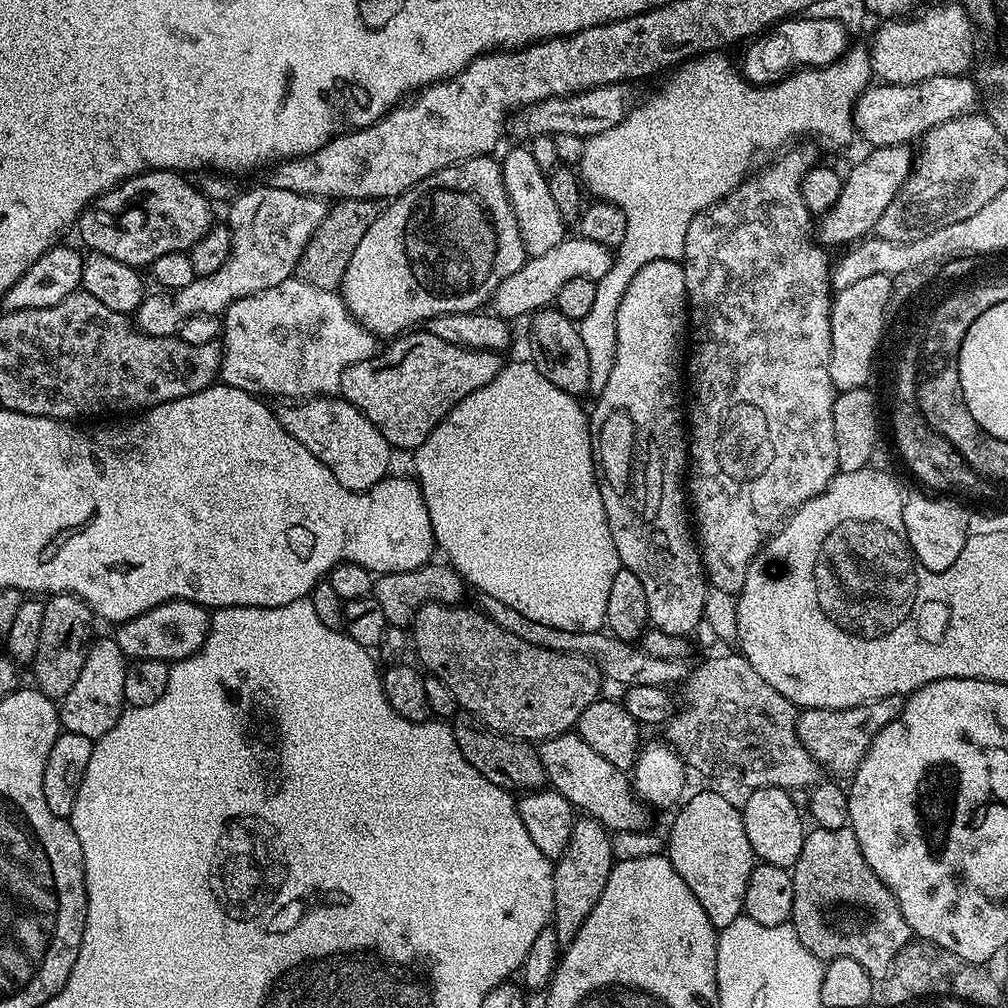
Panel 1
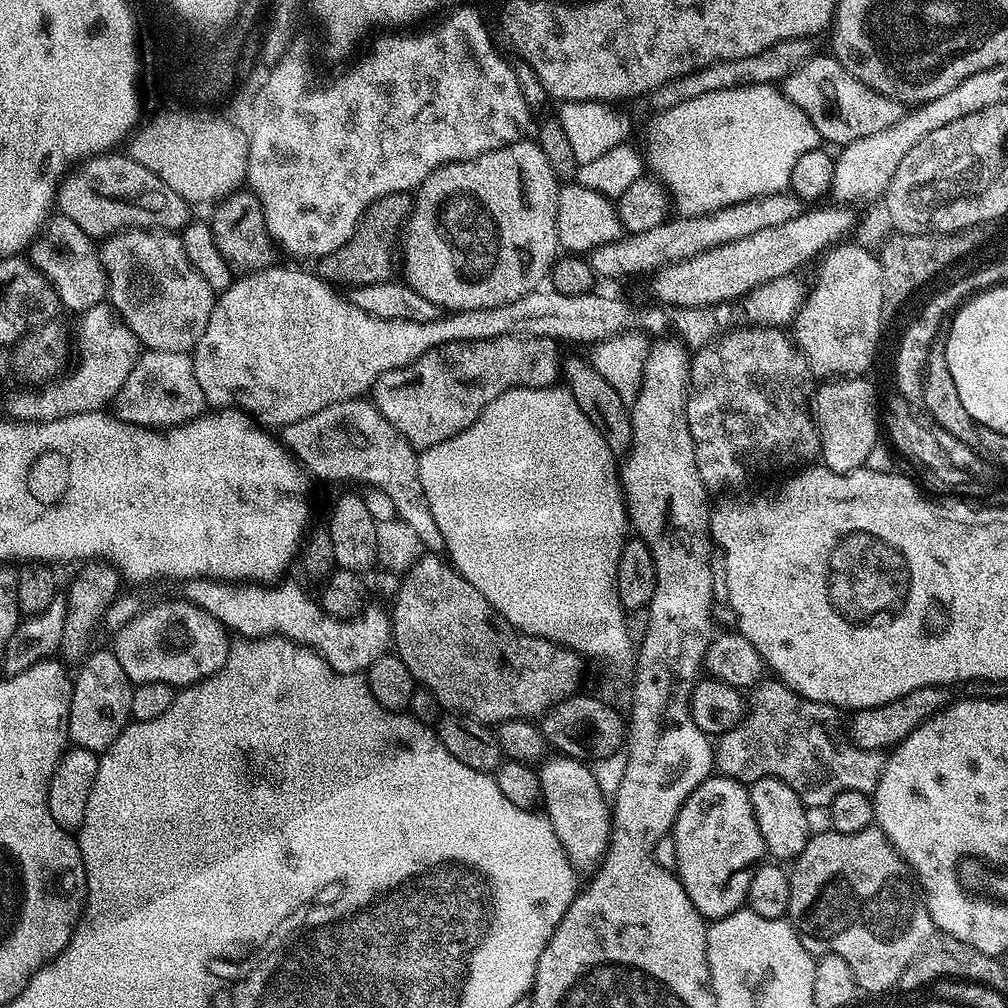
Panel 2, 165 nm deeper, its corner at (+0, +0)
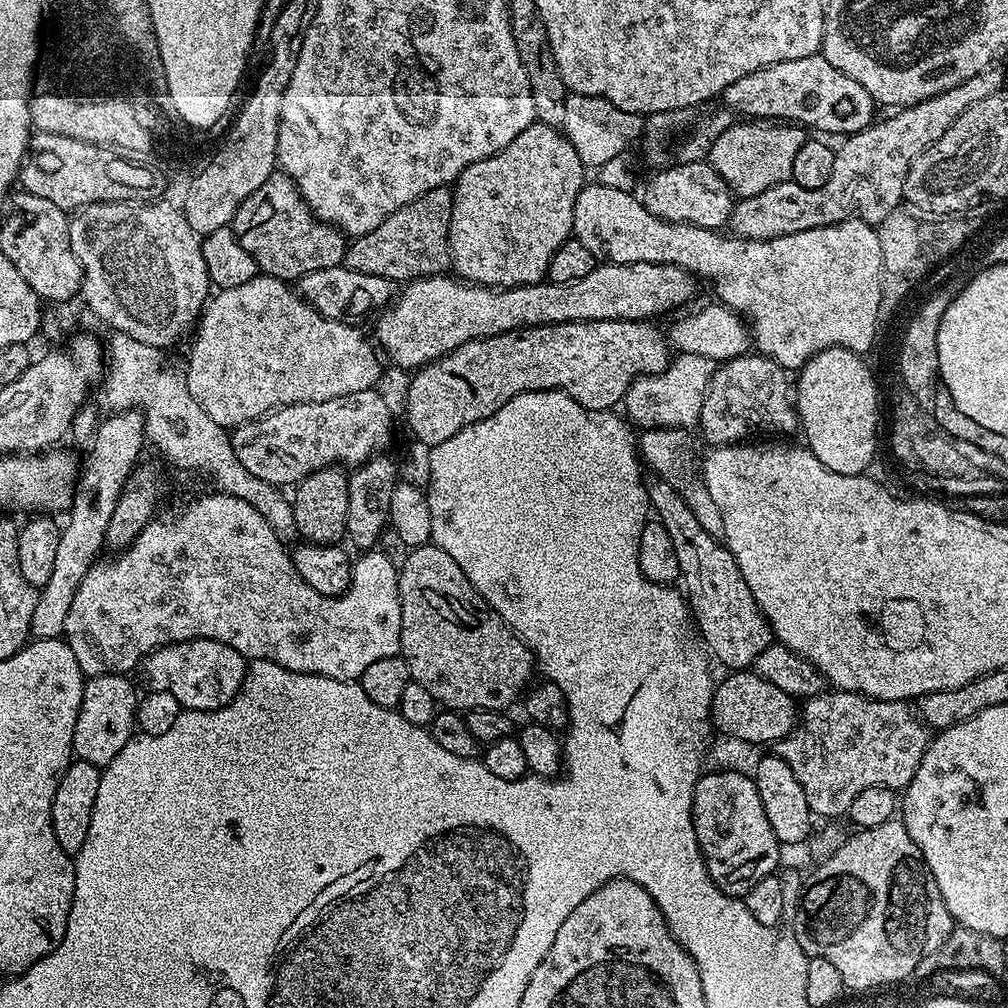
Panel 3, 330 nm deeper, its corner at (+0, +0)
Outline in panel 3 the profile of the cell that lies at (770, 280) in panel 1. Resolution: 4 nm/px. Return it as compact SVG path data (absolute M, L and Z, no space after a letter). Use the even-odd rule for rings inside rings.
M745 354L723 361L708 383L698 428L704 431L712 446L738 444L749 438L768 438L771 432L795 433L798 417L794 403L794 380L789 369L759 354Z

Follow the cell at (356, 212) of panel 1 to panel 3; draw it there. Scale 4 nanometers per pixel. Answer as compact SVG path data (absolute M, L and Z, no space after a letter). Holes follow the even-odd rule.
M451 187L435 188L414 202L394 210L370 234L355 237L344 252L343 267L362 274L378 274L397 282L422 280L425 276L438 276L452 268L452 251L448 235L452 217Z

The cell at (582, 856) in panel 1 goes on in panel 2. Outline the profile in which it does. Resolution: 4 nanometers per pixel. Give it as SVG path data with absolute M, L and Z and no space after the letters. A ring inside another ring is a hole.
M563 754L545 759L538 768L543 811L554 826L554 834L558 834L558 842L568 861L580 874L591 874L599 868L612 833L609 797L608 800L604 797L599 778L588 768L591 767L585 761Z

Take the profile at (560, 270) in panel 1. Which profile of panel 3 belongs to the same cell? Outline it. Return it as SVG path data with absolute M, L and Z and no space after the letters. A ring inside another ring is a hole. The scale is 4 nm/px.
M989 66L984 71L974 74L974 78L966 78L966 82L909 108L893 111L888 114L892 116L886 117L885 120L877 119L871 126L847 137L841 143L844 145L839 145L836 148L834 174L830 174L826 186L818 186L818 190L806 190L806 186L798 186L789 178L780 184L762 190L762 194L737 199L733 203L732 213L728 215L727 231L744 240L773 240L786 234L798 234L802 230L814 230L822 226L837 224L843 220L861 220L873 226L882 222L895 208L901 207L904 200L906 174L912 163L931 144L938 142L938 138L942 138L942 134L946 134L946 130L950 130L952 123L966 109L982 102L982 98L990 98L990 94L1001 91L1005 87L1004 76L998 69L999 67Z

